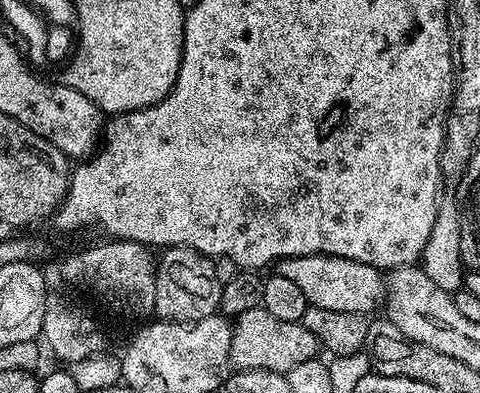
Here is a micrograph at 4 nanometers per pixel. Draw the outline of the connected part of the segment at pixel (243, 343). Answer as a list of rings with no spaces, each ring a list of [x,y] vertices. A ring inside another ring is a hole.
[[[261,307],[241,313],[233,326],[230,364],[235,370],[259,369],[288,374],[292,367],[313,361],[320,353],[316,335],[312,335],[312,331],[308,331],[308,327],[304,327],[301,321],[284,323],[268,315],[268,311]]]

